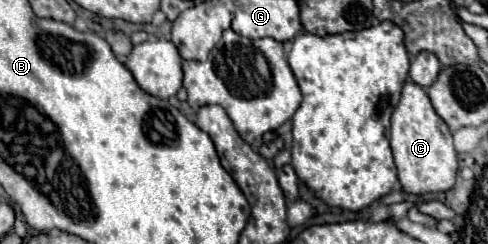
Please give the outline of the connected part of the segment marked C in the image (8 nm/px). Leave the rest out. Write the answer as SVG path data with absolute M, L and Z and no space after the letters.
M414 81L404 83L400 103L392 113L390 147L394 153L398 179L406 193L424 195L448 191L454 187L458 171L458 153L452 143L452 133L442 121L442 117L434 111L428 93Z

